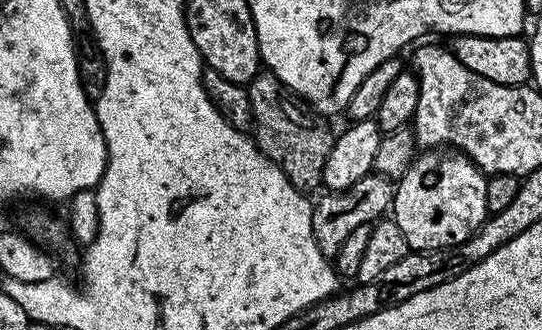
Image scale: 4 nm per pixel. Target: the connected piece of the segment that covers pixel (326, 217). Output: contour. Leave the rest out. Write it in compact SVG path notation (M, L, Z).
M377 173L359 179L359 183L351 183L351 187L326 192L326 197L316 198L311 227L315 235L315 243L321 256L326 259L336 258L337 252L343 247L344 241L355 231L355 227L363 227L386 216L393 203L394 182Z

